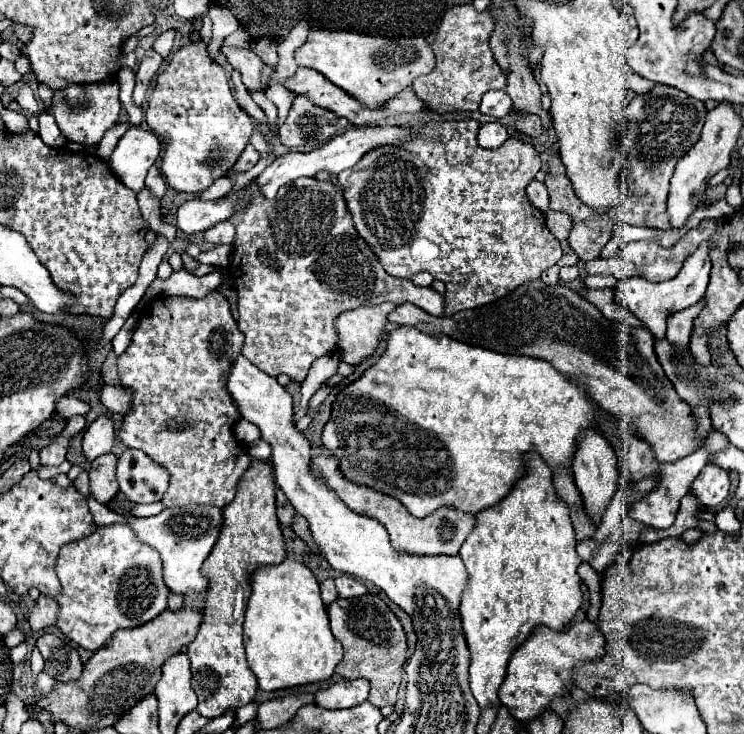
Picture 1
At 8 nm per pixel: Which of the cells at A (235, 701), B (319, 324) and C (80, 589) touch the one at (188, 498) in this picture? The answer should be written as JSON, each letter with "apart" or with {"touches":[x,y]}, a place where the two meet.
{"A":{"touches":[236,485]},"B":{"touches":[243,336]},"C":"apart"}

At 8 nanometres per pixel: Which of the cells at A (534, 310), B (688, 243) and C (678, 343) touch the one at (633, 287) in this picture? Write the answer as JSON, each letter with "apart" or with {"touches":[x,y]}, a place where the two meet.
{"A":{"touches":[650,331]},"B":{"touches":[670,278]},"C":{"touches":[676,312]}}

